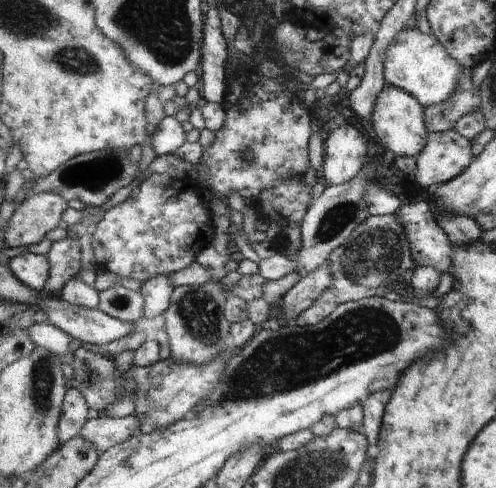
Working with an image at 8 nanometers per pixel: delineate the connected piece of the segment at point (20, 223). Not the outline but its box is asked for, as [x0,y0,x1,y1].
[3,192,67,248]

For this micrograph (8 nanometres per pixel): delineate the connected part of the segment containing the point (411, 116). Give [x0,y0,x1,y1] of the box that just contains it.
[371,83,430,157]

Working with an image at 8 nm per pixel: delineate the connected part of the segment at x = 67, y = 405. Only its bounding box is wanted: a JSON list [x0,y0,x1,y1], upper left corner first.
[59,388,89,444]

